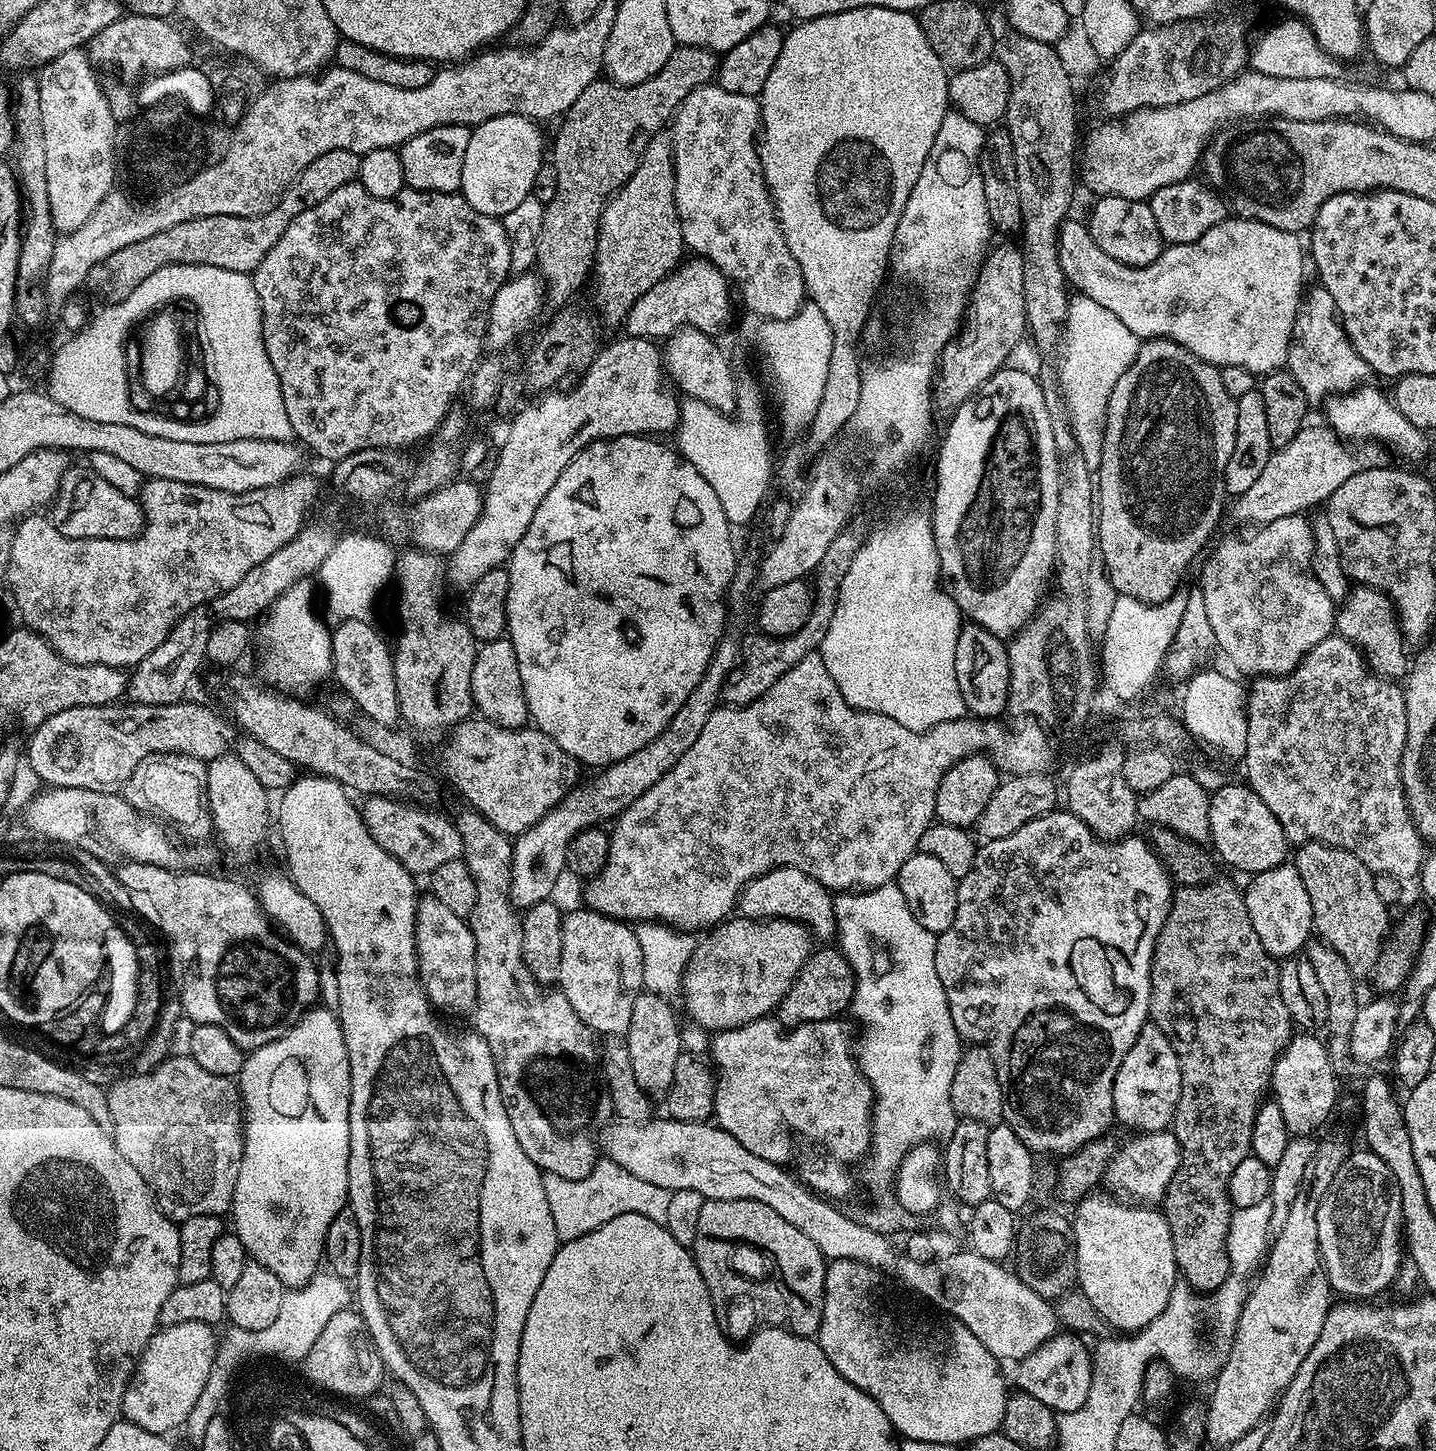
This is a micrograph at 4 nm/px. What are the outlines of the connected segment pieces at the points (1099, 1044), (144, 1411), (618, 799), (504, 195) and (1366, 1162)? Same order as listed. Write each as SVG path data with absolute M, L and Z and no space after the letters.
M1053 810L1026 822L1026 826L1014 830L1014 834L1006 834L1006 838L981 843L976 850L974 866L970 866L970 874L966 874L966 878L958 881L956 893L958 902L954 922L937 935L934 954L934 966L946 990L954 1030L958 1030L965 1045L987 1048L994 1068L998 1070L998 1082L1004 1095L1003 1123L1011 1126L1014 1134L1026 1142L1033 1154L1053 1152L1056 1158L1066 1157L1105 1135L1111 1129L1108 1127L1114 1124L1114 1078L1118 1074L1118 1066L1122 1066L1122 1058L1126 1058L1126 1050L1134 1046L1138 1034L1150 1020L1152 955L1172 905L1174 881L1164 869L1164 863L1152 853L1147 839L1140 837L1139 840L1136 834L1129 834L1115 842L1100 840L1073 812Z
M184 1322L182 1326L157 1330L144 1347L140 1363L128 1383L123 1419L142 1426L147 1432L161 1434L168 1434L179 1424L181 1427L190 1410L194 1410L194 1402L198 1402L198 1394L202 1394L202 1386L206 1386L206 1378L216 1363L218 1339L212 1332L215 1332L213 1325L202 1322Z
M712 655L698 686L658 738L636 750L629 758L608 765L595 775L597 777L594 780L577 783L560 800L558 806L552 807L534 826L528 827L522 835L515 837L511 862L511 900L517 909L525 910L553 895L552 892L567 867L566 850L577 833L616 819L682 758L701 734L710 714L719 707L722 688L736 664L737 660L724 660L724 656Z
M500 115L472 128L462 164L460 194L480 214L502 218L531 197L534 177L546 158L546 140L535 121L522 115Z
M1367 1150L1353 1151L1343 1166L1334 1174L1330 1190L1318 1206L1318 1246L1328 1275L1328 1287L1344 1298L1376 1298L1379 1292L1397 1283L1402 1267L1402 1221L1400 1218L1400 1195L1394 1174L1374 1153Z

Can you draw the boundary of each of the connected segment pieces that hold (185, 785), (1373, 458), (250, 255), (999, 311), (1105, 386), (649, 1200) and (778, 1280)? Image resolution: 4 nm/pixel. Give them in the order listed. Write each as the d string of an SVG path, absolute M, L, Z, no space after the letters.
M181 753L148 756L139 762L122 795L139 812L151 814L169 825L176 824L177 830L192 840L188 842L204 842L208 835L213 835L212 811L208 808L208 764L203 760Z
M1305 426L1298 434L1294 434L1291 442L1286 442L1286 446L1273 451L1270 462L1266 462L1266 467L1262 469L1262 475L1254 481L1254 486L1250 486L1250 490L1246 490L1246 494L1235 497L1233 504L1236 505L1233 508L1231 505L1230 516L1232 512L1234 519L1241 520L1244 524L1252 524L1251 526L1263 526L1278 518L1299 516L1307 513L1307 508L1312 508L1315 504L1323 505L1332 497L1334 490L1338 490L1338 486L1342 486L1342 482L1346 482L1346 478L1358 474L1363 468L1385 467L1385 449L1379 443L1365 443L1363 446L1357 447L1360 448L1357 452L1351 452L1347 447L1351 448L1331 428Z
M329 150L322 158L314 158L306 170L291 188L277 200L269 212L257 216L207 216L194 218L190 222L182 222L182 226L170 226L170 230L162 230L162 234L154 234L154 238L142 238L142 242L134 242L130 246L122 246L122 250L114 250L110 258L98 262L88 271L87 291L92 291L105 305L122 302L122 298L130 298L130 293L138 287L154 270L167 264L201 264L202 266L218 266L218 270L234 270L235 272L253 273L257 266L270 254L270 249L282 234L286 234L286 226L302 214L302 210L310 210L310 206L318 206L322 198L334 194L338 186L353 183L360 175L361 153L350 150Z
M1002 242L987 253L977 269L961 330L940 352L937 376L933 381L933 405L945 414L951 413L969 397L975 395L990 377L1003 367L1020 340L1025 339L1025 273L1023 249L1016 243Z
M1076 294L1069 299L1068 317L1062 329L1064 357L1060 360L1060 381L1058 387L1064 401L1067 419L1072 433L1080 447L1086 466L1099 469L1102 458L1103 422L1108 412L1108 399L1122 374L1140 353L1140 337L1136 336L1122 321L1114 318L1106 306L1098 306L1094 298Z
M607 1158L597 1159L586 1178L571 1180L558 1178L558 1174L547 1174L544 1189L546 1202L550 1202L550 1215L554 1218L556 1239L560 1242L582 1238L582 1234L590 1234L590 1230L606 1226L606 1222L610 1222L610 1218L618 1218L618 1214L642 1214L664 1225L672 1197L672 1193L662 1186L642 1182L642 1178L636 1178L630 1170Z
M705 1200L698 1218L698 1234L690 1251L696 1257L696 1265L716 1311L716 1321L725 1336L740 1342L763 1327L787 1328L809 1338L819 1333L824 1309L826 1257L802 1230L790 1226L778 1210L770 1210L770 1206L753 1200Z

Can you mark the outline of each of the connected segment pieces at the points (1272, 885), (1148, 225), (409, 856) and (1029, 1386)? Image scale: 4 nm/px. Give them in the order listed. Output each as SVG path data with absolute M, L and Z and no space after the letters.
M1285 862L1265 872L1257 872L1251 877L1248 888L1243 889L1246 910L1250 914L1250 922L1254 922L1254 931L1266 946L1269 954L1277 958L1292 958L1296 952L1305 947L1313 939L1312 911L1310 910L1310 894L1306 894L1306 886L1302 883L1302 874L1298 874L1295 863Z
M1102 196L1095 201L1092 213L1086 216L1089 234L1114 258L1131 268L1141 268L1159 258L1166 247L1166 241L1160 236L1158 222L1154 222L1154 210L1148 200Z
M370 796L363 802L365 804L362 804L362 815L366 830L370 830L374 842L378 842L378 846L382 846L382 850L386 850L386 854L390 854L395 860L402 862L406 871L413 874L419 874L419 872L430 874L434 870L438 870L438 866L463 857L464 840L449 817L447 820L438 812L428 812L432 810L425 810L411 802L397 800L391 796Z
M1057 1334L1049 1338L1038 1350L1031 1352L1025 1360L1019 1361L1015 1387L1021 1392L1038 1398L1053 1413L1073 1412L1086 1402L1092 1381L1092 1352L1084 1349L1079 1335Z

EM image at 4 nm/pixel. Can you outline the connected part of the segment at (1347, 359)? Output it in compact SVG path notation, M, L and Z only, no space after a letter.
M1323 286L1309 287L1301 299L1300 311L1296 313L1292 341L1288 347L1286 371L1298 378L1298 386L1306 390L1309 401L1327 401L1333 396L1351 392L1369 383L1372 367L1364 361L1362 354L1354 350L1350 338L1336 315L1336 303L1330 298L1330 290Z

